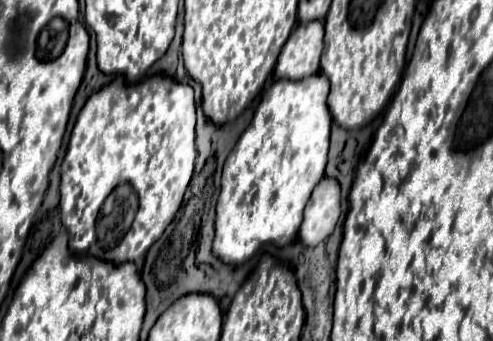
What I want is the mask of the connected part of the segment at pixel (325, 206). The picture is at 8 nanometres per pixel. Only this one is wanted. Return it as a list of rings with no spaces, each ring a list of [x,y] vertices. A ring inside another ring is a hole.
[[[323,178],[319,186],[313,190],[311,200],[305,208],[305,218],[299,230],[299,240],[313,248],[317,244],[323,244],[335,230],[337,218],[341,214],[339,208],[339,184],[333,178]]]

